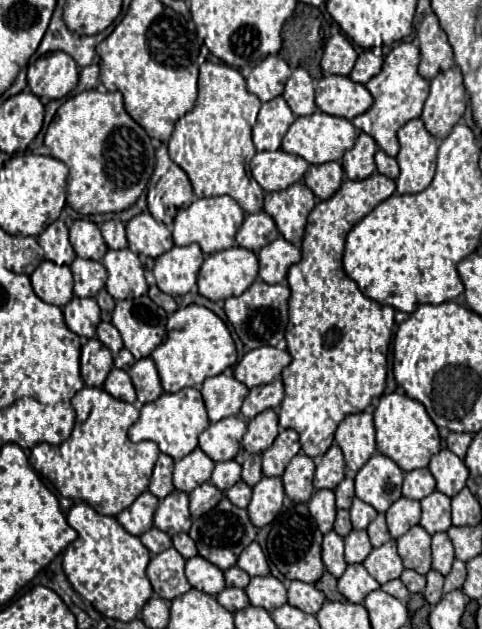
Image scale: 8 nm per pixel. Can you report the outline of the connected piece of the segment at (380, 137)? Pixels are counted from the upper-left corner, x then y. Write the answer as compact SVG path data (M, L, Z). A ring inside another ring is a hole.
M398 43L384 59L384 67L382 71L372 77L368 83L366 83L366 89L372 93L374 97L374 105L360 115L360 121L362 121L362 131L370 137L374 137L374 141L378 143L378 147L390 155L390 157L396 157L398 155L398 137L396 137L396 131L408 123L410 119L416 119L420 117L422 113L422 107L424 107L424 101L428 97L428 91L430 91L430 83L426 79L422 79L418 75L418 61L420 61L420 55L418 55L418 47L414 47L412 43Z

